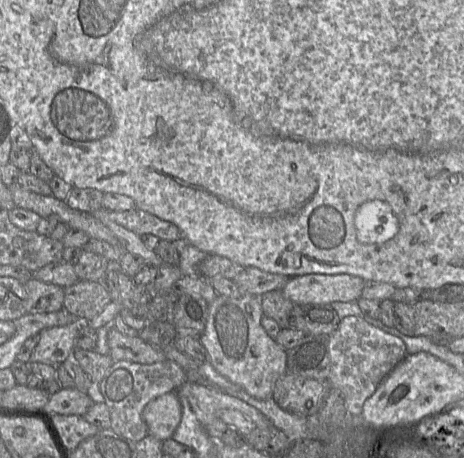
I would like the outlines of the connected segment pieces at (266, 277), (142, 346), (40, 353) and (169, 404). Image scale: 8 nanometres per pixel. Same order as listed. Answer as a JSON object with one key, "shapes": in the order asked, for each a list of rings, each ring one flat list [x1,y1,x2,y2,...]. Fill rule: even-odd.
{"shapes":[[[245,267,233,280,240,290,261,297,267,292,282,290,290,278,292,277,265,272,256,267]],[[114,327,108,330,107,341,113,361,131,361,140,364,153,364,166,359,162,348,155,348,139,336,129,337]],[[76,320,65,326,41,330,38,334,39,341,31,353,30,362,44,362,57,366,71,359,81,323]],[[168,392,151,400,144,407,142,418,149,435,161,441,171,438,182,418,177,392]]]}

